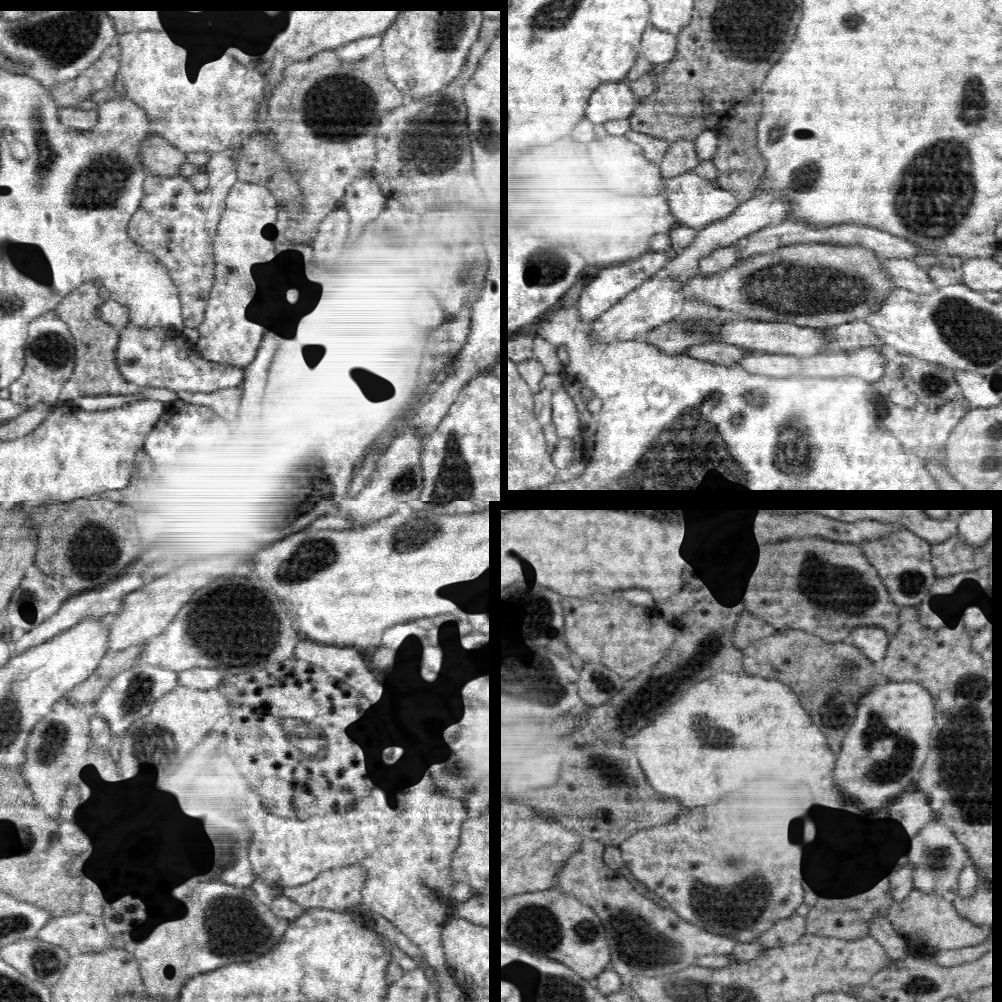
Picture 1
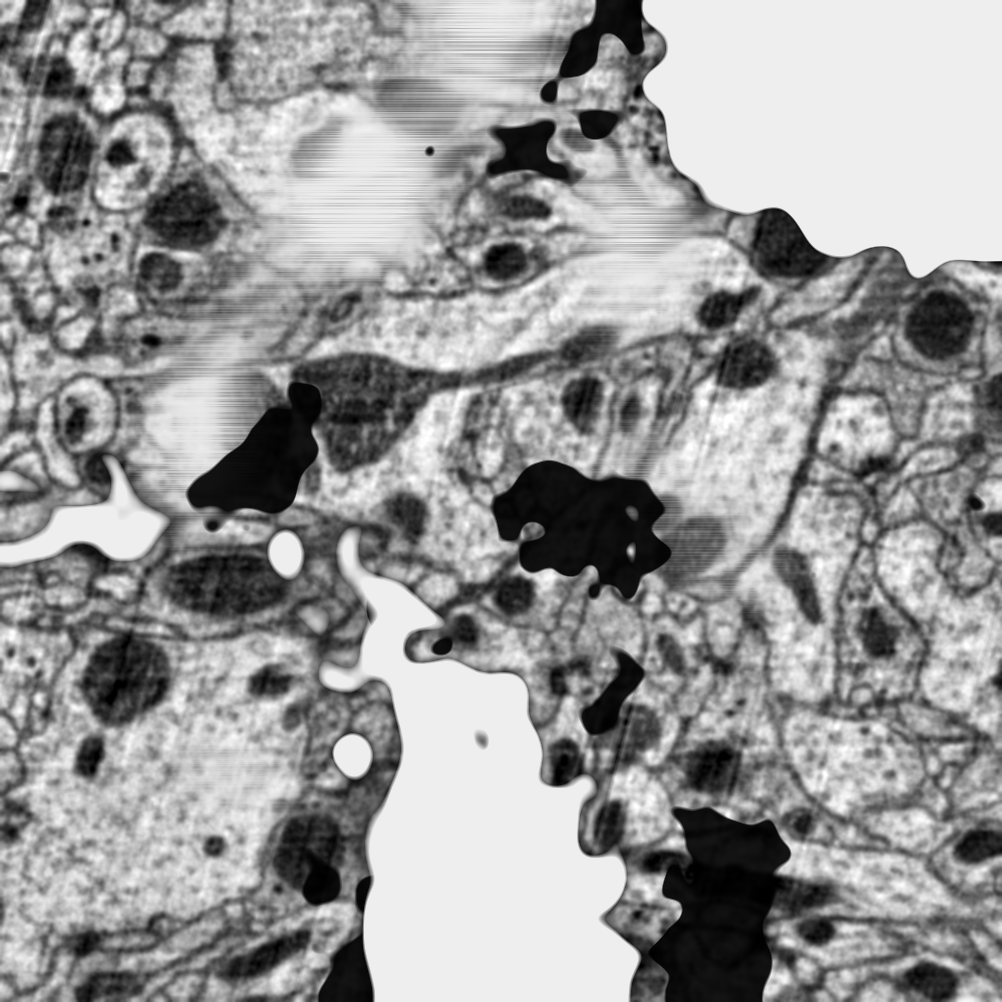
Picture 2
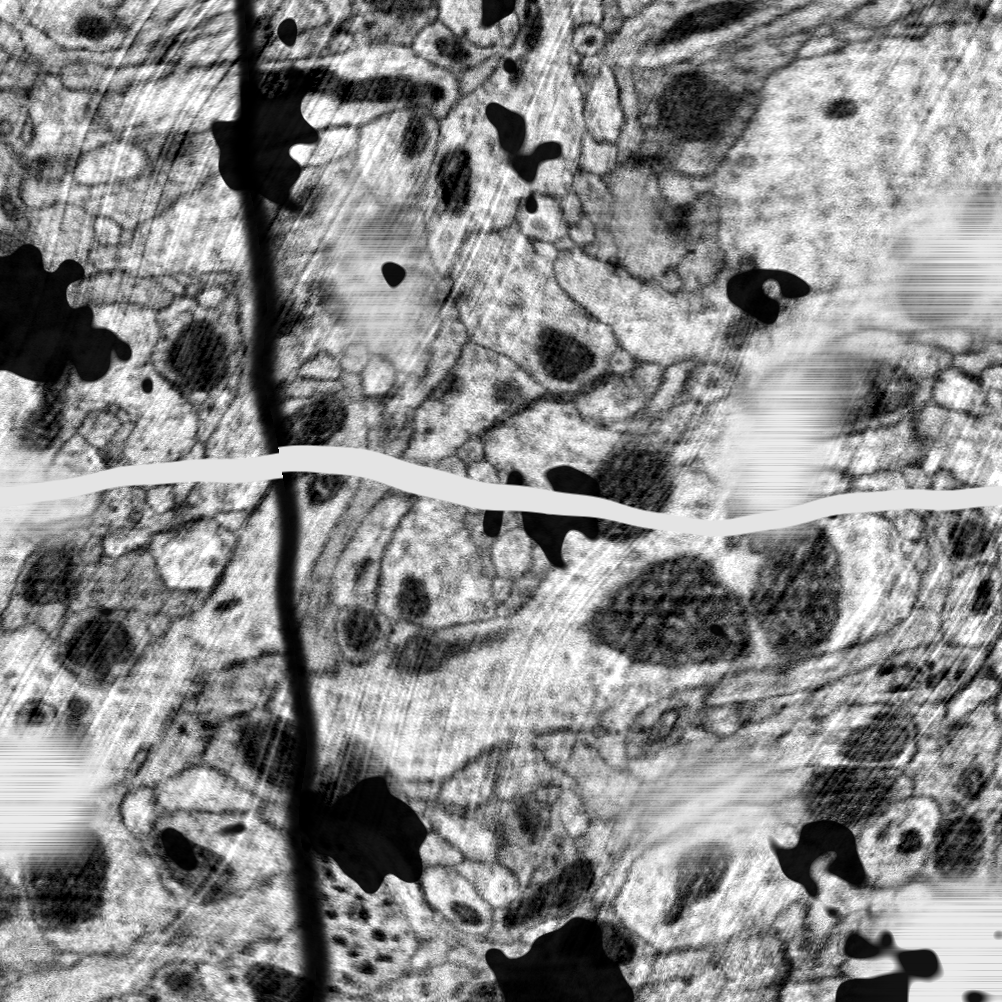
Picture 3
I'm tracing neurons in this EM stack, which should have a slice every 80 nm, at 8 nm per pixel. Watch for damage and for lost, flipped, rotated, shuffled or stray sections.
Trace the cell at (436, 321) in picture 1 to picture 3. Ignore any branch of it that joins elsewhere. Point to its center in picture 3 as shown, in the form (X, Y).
(379, 375)

